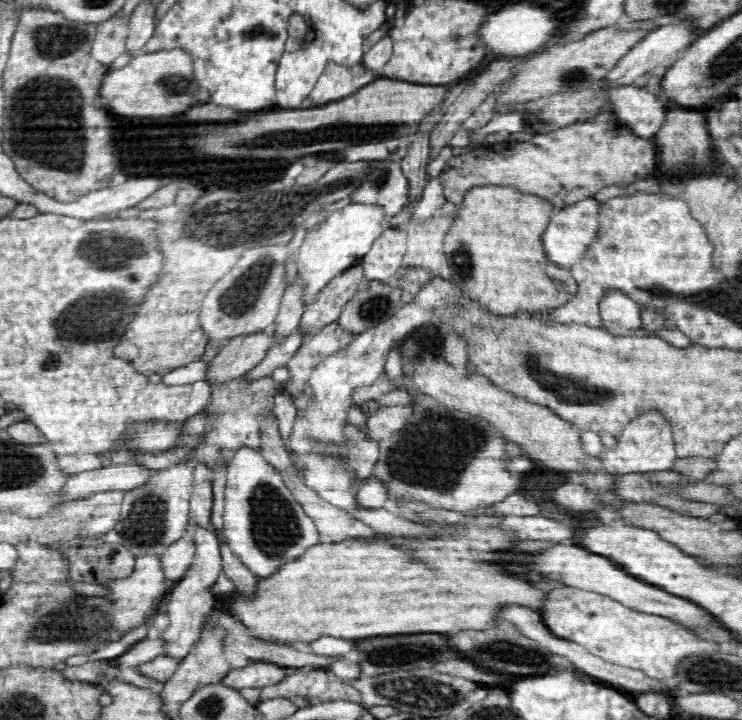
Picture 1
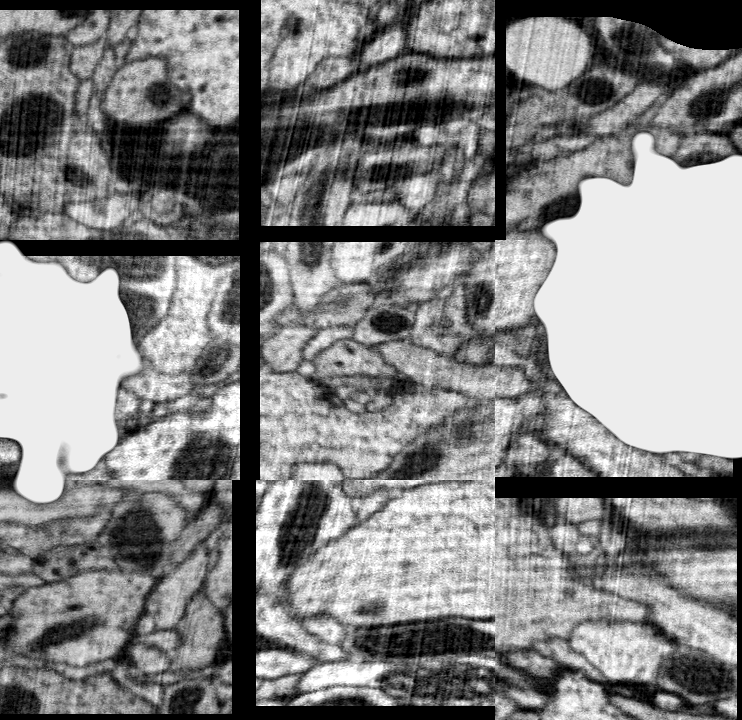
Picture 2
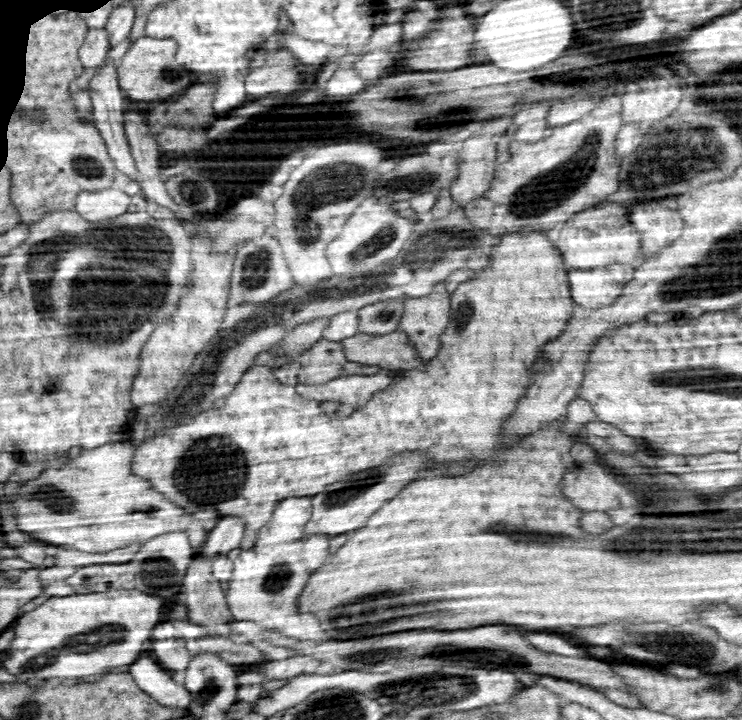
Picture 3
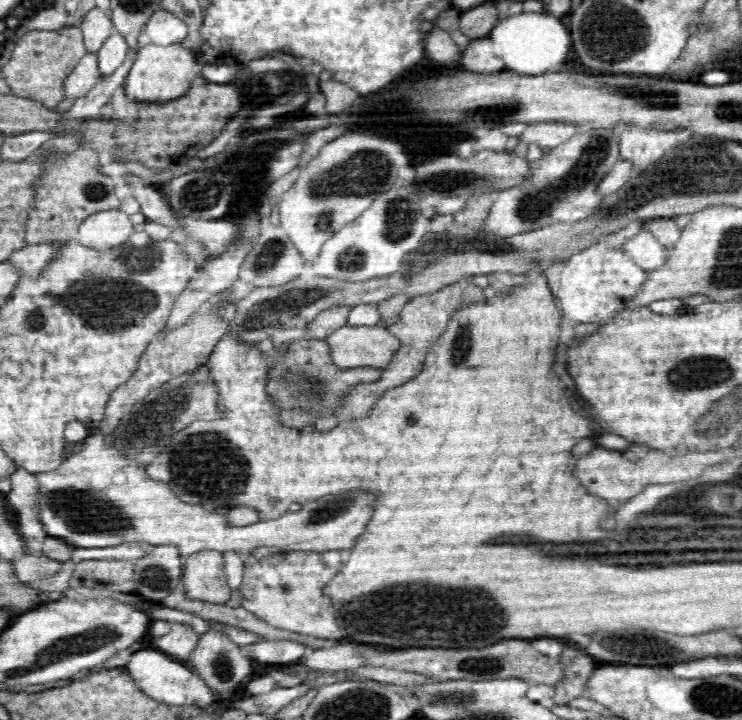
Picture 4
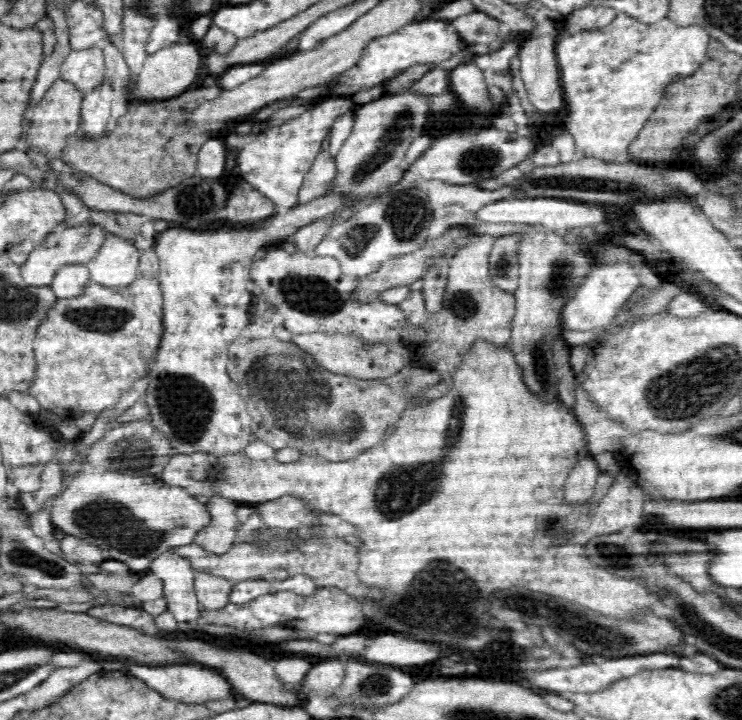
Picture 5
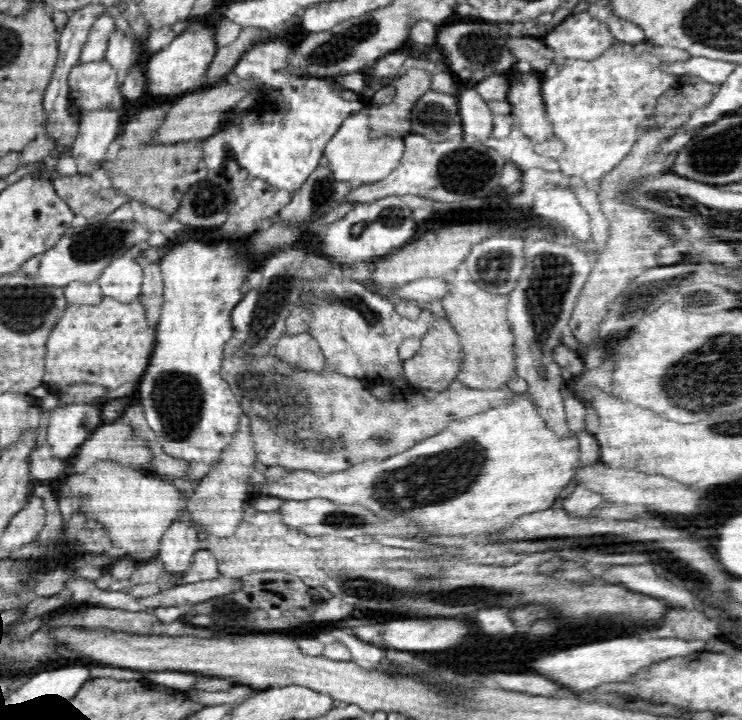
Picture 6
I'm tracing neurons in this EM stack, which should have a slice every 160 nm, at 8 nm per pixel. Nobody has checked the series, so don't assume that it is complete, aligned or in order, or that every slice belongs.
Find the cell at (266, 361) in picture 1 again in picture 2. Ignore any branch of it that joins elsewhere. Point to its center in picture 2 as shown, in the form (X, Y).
(328, 336)

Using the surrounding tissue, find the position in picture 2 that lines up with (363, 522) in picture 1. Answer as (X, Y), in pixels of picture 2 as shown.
(387, 500)

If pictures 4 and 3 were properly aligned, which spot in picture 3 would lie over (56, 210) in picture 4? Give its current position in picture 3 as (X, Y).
(56, 195)

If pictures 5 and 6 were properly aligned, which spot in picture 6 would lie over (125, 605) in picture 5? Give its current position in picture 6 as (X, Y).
(121, 602)

